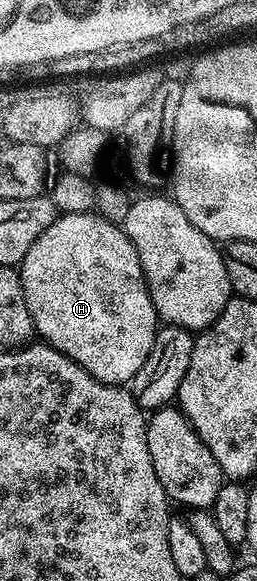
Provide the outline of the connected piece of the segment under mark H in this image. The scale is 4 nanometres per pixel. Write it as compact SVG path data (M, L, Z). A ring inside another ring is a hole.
M97 212L61 214L53 221L51 228L47 228L47 232L43 232L43 236L39 236L39 240L35 240L35 244L31 244L31 248L27 248L27 256L20 262L19 269L23 280L23 296L27 300L33 329L39 335L40 341L48 342L56 350L78 362L83 369L91 372L91 376L95 376L95 380L99 380L103 384L125 386L132 383L134 376L139 372L139 368L143 368L143 363L147 361L147 356L151 356L151 348L155 344L155 336L159 329L159 319L149 295L149 285L145 283L143 268L139 262L135 244L131 244L131 240L125 235L124 229L120 225L108 222Z

